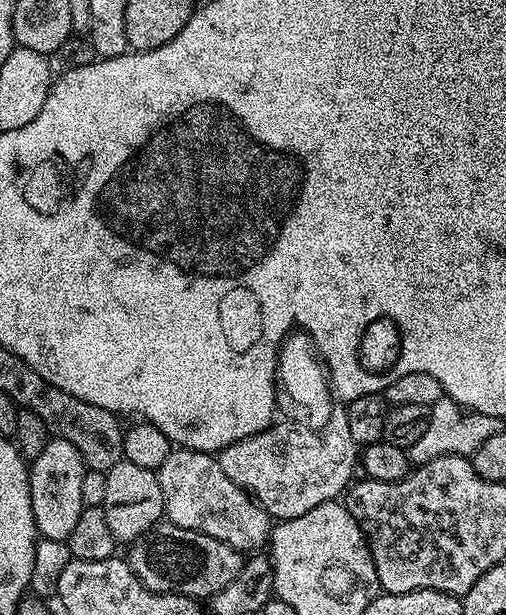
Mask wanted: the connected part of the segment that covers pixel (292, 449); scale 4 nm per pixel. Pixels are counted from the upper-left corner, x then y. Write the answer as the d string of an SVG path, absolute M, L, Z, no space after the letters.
M336 410L322 428L300 428L278 422L260 434L232 442L217 453L220 470L253 496L262 509L279 521L300 518L329 500L338 500L355 479L360 448L348 430L345 411Z

